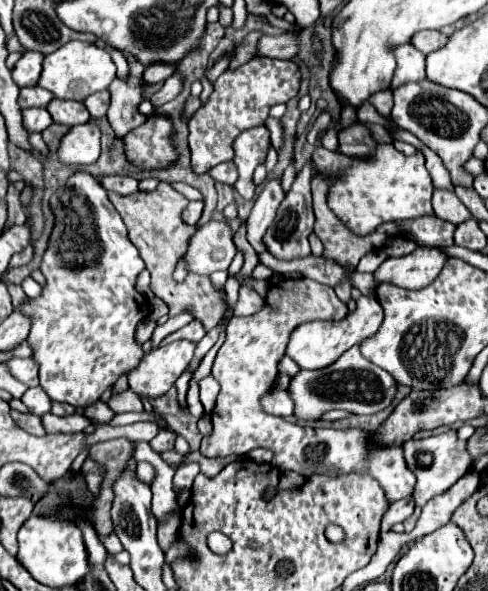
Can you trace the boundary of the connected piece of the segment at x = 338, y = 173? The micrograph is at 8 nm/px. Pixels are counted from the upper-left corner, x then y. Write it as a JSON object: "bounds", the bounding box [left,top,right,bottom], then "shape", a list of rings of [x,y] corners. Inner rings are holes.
{"bounds":[312,143,434,237],"shape":[[[380,143],[376,145],[376,153],[368,157],[348,157],[318,145],[312,153],[312,161],[314,175],[318,173],[328,179],[328,207],[358,237],[372,233],[378,225],[388,221],[434,215],[430,205],[434,187],[424,167],[424,155],[420,149],[406,157],[396,151],[392,143]]]}

